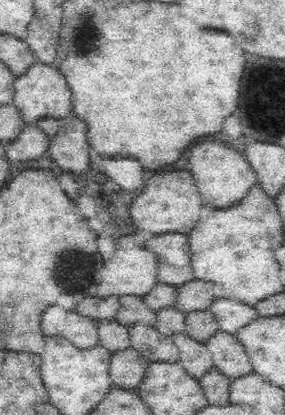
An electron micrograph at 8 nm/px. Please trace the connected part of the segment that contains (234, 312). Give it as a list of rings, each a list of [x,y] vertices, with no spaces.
[[[218,295],[208,305],[207,310],[214,316],[218,330],[229,334],[234,334],[236,329],[256,317],[253,306]]]

